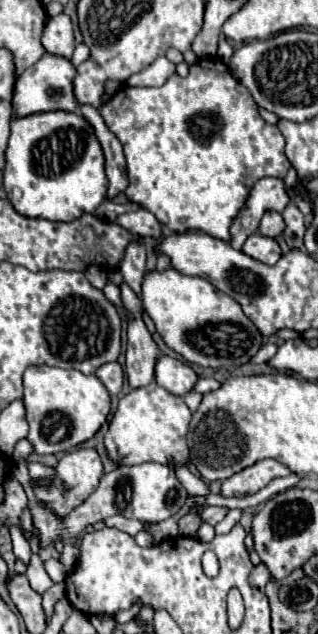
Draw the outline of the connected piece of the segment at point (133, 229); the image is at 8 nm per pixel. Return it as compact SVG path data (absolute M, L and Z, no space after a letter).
M143 208L117 216L117 224L127 228L135 236L161 238L161 230L163 230L163 224L149 210L143 210Z

